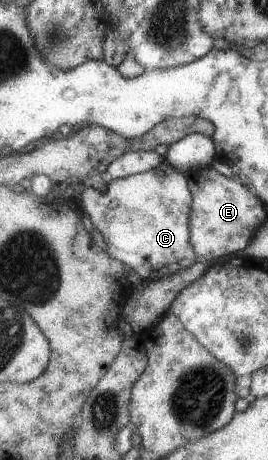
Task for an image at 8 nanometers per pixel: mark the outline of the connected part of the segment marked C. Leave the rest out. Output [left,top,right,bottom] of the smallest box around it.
[80,161,196,279]

